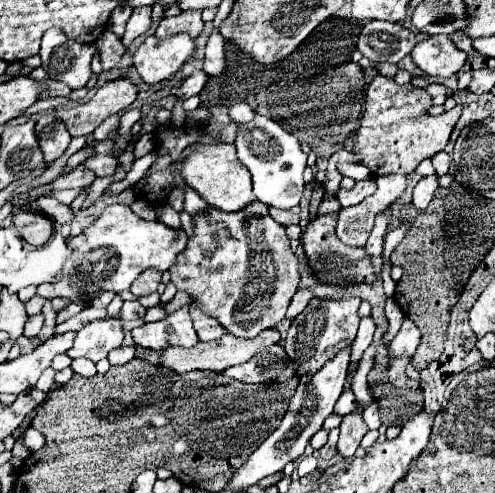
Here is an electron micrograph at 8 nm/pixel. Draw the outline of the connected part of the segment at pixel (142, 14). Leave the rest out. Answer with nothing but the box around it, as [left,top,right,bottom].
[123,6,151,48]

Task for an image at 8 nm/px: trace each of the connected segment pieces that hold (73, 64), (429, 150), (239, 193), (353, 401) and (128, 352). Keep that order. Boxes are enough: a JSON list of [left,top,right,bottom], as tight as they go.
[[41,28,97,90],[353,76,461,176],[181,144,257,212],[335,388,359,416],[109,346,135,364]]

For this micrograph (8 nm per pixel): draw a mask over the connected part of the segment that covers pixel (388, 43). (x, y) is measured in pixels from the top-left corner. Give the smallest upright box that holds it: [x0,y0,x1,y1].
[357,20,415,64]

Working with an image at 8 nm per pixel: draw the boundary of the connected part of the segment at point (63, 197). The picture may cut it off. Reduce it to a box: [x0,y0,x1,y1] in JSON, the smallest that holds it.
[50,189,84,205]

